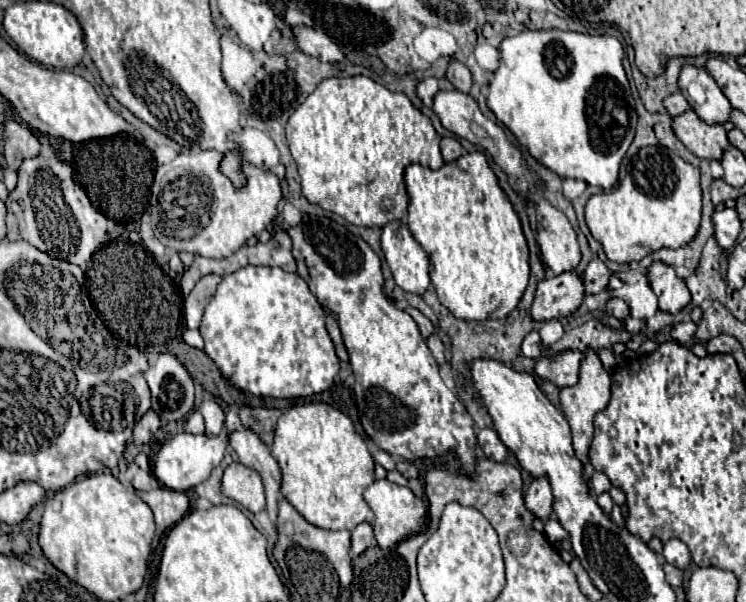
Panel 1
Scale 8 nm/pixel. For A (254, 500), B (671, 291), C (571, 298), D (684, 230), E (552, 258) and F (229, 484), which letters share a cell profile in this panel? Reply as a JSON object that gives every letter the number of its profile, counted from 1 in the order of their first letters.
{"A":1,"B":2,"C":3,"D":4,"E":5,"F":1}

